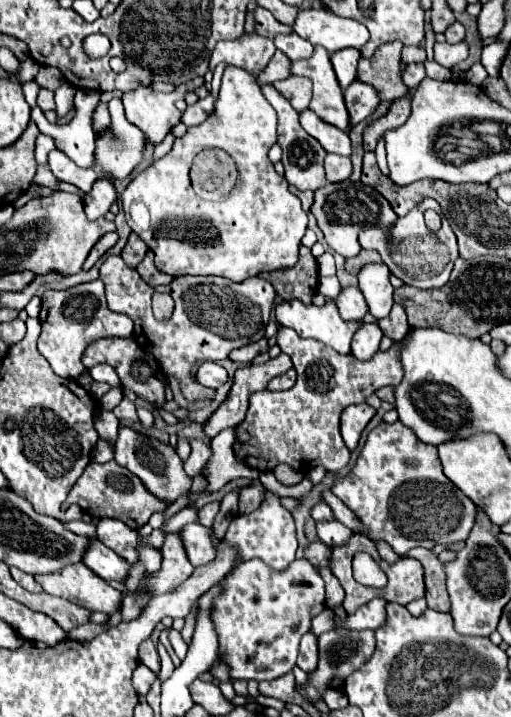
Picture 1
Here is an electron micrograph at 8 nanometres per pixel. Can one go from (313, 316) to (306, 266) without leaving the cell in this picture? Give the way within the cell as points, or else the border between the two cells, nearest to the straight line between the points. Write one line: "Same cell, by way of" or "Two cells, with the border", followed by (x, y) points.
Two cells, with the border (283, 302), (298, 299), (299, 301), (301, 301), (301, 303), (304, 303), (306, 306), (312, 304)

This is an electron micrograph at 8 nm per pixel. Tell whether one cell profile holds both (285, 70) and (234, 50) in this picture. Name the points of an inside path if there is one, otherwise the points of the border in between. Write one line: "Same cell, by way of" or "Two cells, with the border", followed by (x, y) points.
Two cells, with the border (258, 78), (260, 77), (261, 71), (263, 71), (263, 69), (267, 67), (269, 61), (271, 61), (273, 55), (275, 54), (275, 51), (277, 50)

